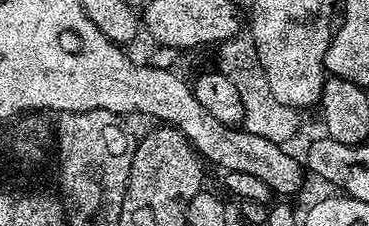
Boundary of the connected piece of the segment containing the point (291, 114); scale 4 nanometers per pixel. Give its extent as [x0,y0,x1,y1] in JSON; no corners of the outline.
[217,32,300,144]

